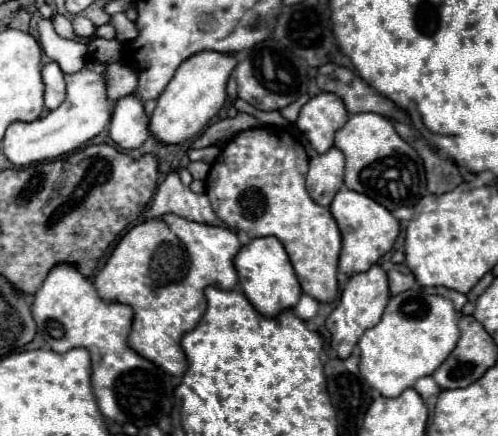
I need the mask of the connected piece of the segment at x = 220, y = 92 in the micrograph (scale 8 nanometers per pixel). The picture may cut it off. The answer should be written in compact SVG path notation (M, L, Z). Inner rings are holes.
M203 51L183 61L173 81L169 81L169 85L157 99L157 107L149 117L149 133L161 145L179 145L195 137L223 107L227 99L225 85L235 63L237 61L233 55L223 55L217 51Z

